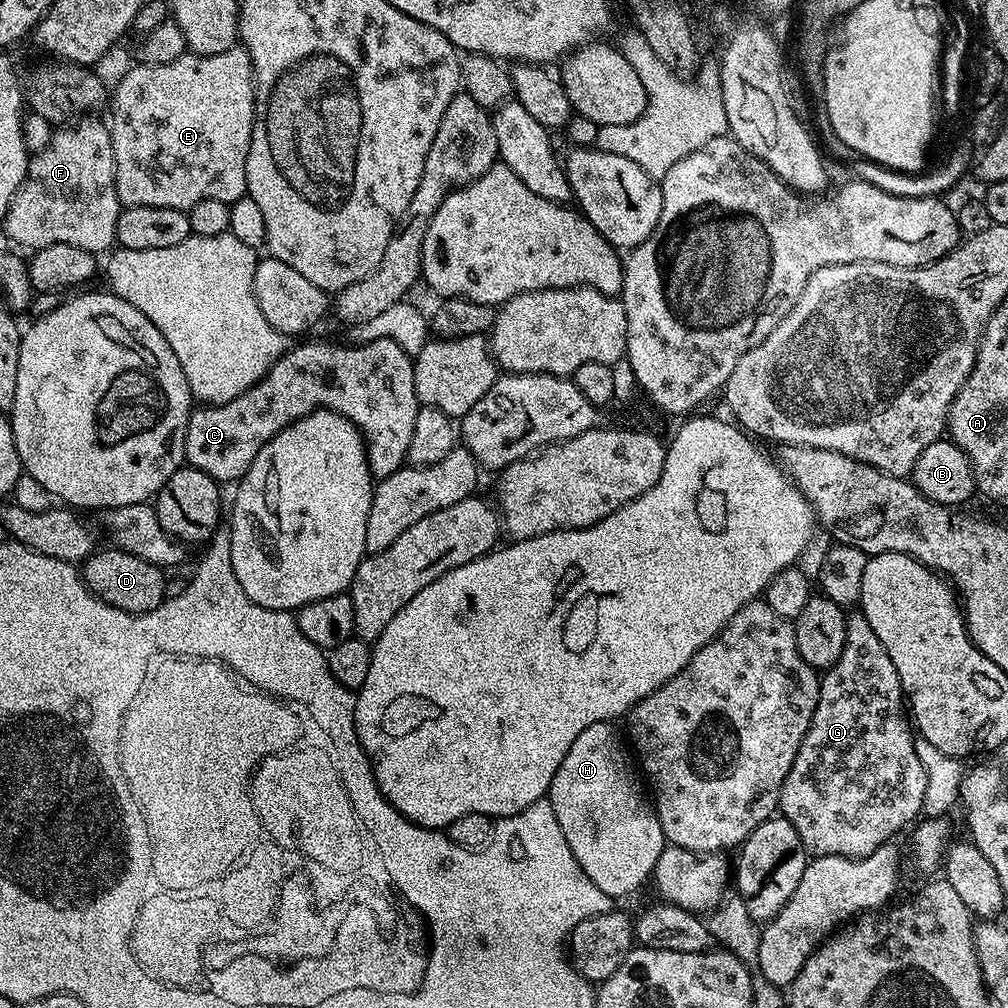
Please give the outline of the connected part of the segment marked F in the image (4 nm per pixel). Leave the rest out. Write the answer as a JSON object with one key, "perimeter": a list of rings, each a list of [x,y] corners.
{"perimeter":[[[80,118],[75,122],[69,123],[67,126],[57,127],[52,134],[52,147],[35,153],[29,159],[28,179],[25,180],[23,186],[14,194],[14,198],[8,207],[8,212],[2,218],[4,232],[14,243],[21,244],[22,247],[28,248],[27,250],[45,248],[51,244],[69,244],[70,246],[78,246],[82,250],[93,254],[101,254],[100,252],[104,251],[104,253],[107,253],[116,244],[116,227],[118,226],[118,218],[122,211],[122,205],[116,193],[116,159],[114,158],[114,150],[112,149],[112,133],[105,121],[103,124],[100,120],[92,119],[96,118]]]}

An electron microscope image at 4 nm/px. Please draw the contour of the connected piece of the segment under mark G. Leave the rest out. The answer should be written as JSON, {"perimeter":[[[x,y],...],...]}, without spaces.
{"perimeter":[[[859,610],[853,612],[853,616],[851,613],[846,619],[846,646],[842,646],[842,654],[838,662],[834,662],[834,666],[823,673],[814,718],[806,730],[806,738],[802,738],[802,746],[798,746],[798,754],[794,754],[794,766],[790,766],[790,774],[786,774],[786,782],[782,782],[779,811],[784,819],[794,826],[794,830],[798,830],[798,838],[802,838],[804,851],[813,857],[845,856],[851,860],[860,860],[864,856],[869,856],[874,850],[878,850],[878,846],[891,841],[895,832],[902,831],[904,827],[907,829],[924,811],[926,770],[922,770],[922,758],[918,758],[916,753],[917,737],[905,712],[906,701],[904,692],[900,689],[898,670],[894,670],[894,662],[890,662],[890,654],[886,654],[886,646],[878,642],[878,634],[870,630],[870,622],[866,622],[864,613]]]}

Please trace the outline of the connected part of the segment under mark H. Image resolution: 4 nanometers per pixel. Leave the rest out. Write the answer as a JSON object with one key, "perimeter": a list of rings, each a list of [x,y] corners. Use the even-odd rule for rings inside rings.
{"perimeter":[[[608,722],[586,726],[586,730],[582,730],[582,734],[574,738],[574,746],[566,750],[566,758],[562,758],[562,766],[558,766],[558,774],[554,774],[554,782],[548,787],[546,798],[554,806],[558,826],[562,826],[566,843],[570,845],[586,878],[590,878],[590,882],[594,882],[594,886],[598,886],[602,894],[619,898],[638,891],[647,880],[649,883],[653,879],[656,863],[666,847],[666,841],[653,801],[644,797],[645,785],[634,763],[633,753],[626,747],[622,736],[620,741],[619,734],[612,728],[615,727]]]}

